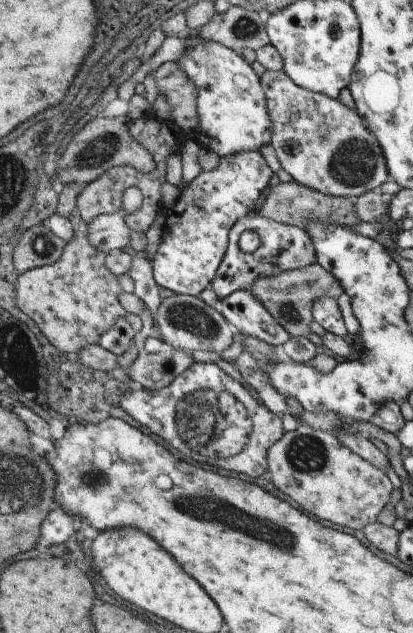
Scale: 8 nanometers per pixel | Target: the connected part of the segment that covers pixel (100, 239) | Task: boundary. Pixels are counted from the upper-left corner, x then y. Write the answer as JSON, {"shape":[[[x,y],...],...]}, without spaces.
{"shape":[[[120,212],[97,215],[89,224],[90,243],[104,253],[129,250],[131,229]]]}

